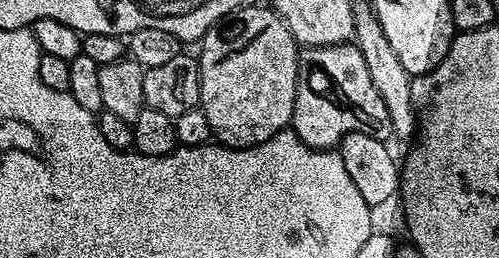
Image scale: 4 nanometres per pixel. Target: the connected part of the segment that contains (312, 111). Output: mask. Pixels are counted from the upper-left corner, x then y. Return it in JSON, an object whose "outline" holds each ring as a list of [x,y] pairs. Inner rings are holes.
{"outline":[[[357,44],[303,47],[299,51],[296,102],[290,124],[300,142],[323,150],[333,149],[349,132],[368,134],[377,140],[386,140],[391,135],[388,106],[384,106],[384,98],[372,86],[364,54],[360,54]]]}

